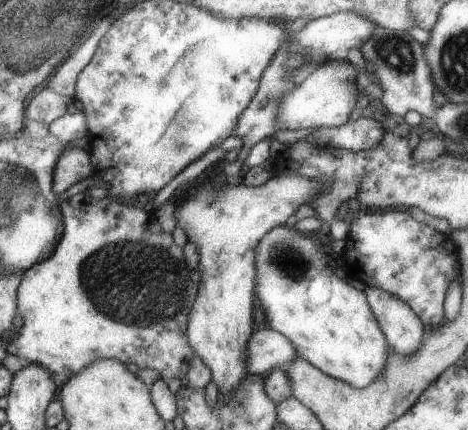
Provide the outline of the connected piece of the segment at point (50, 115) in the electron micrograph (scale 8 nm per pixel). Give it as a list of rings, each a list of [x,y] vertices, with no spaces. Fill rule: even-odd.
[[[44,87],[29,101],[24,115],[28,120],[42,121],[49,125],[54,119],[65,114],[67,105],[73,101],[71,96],[62,96]]]

